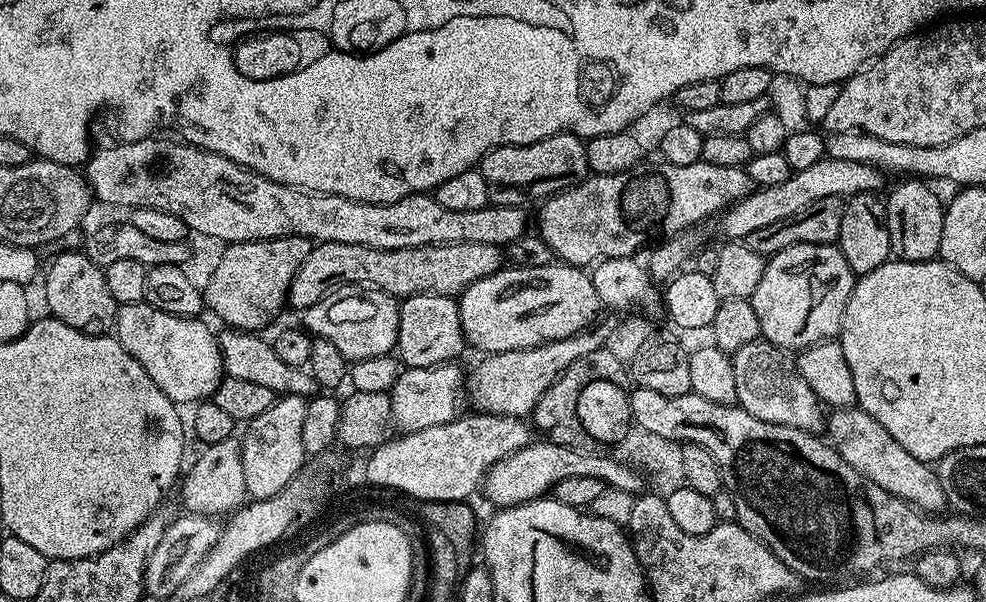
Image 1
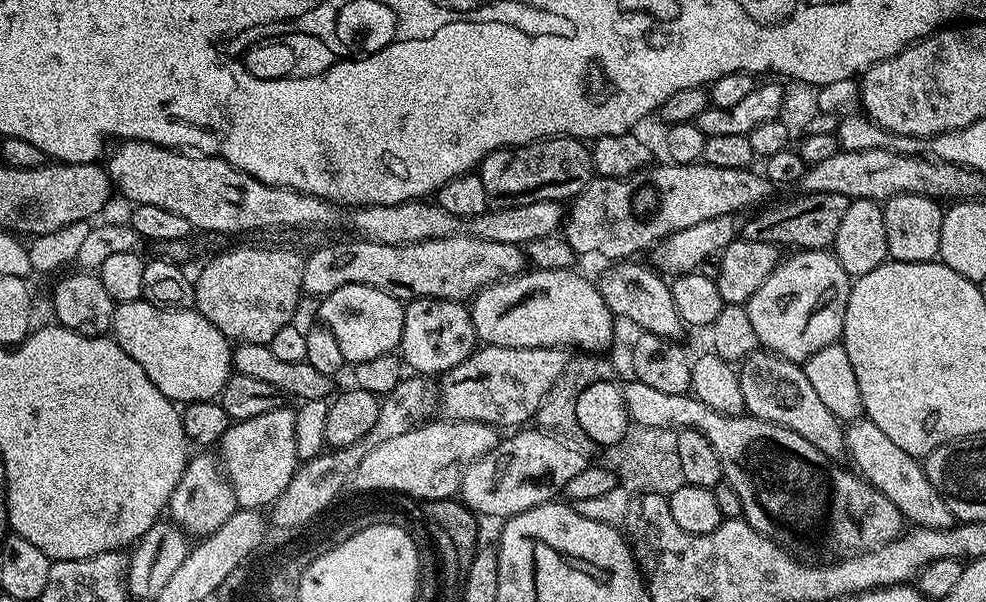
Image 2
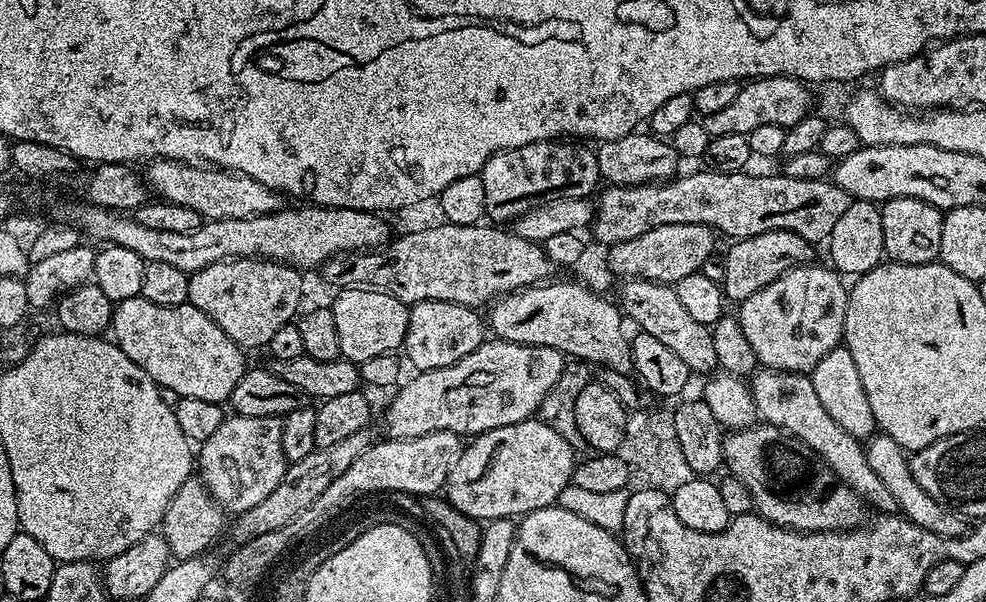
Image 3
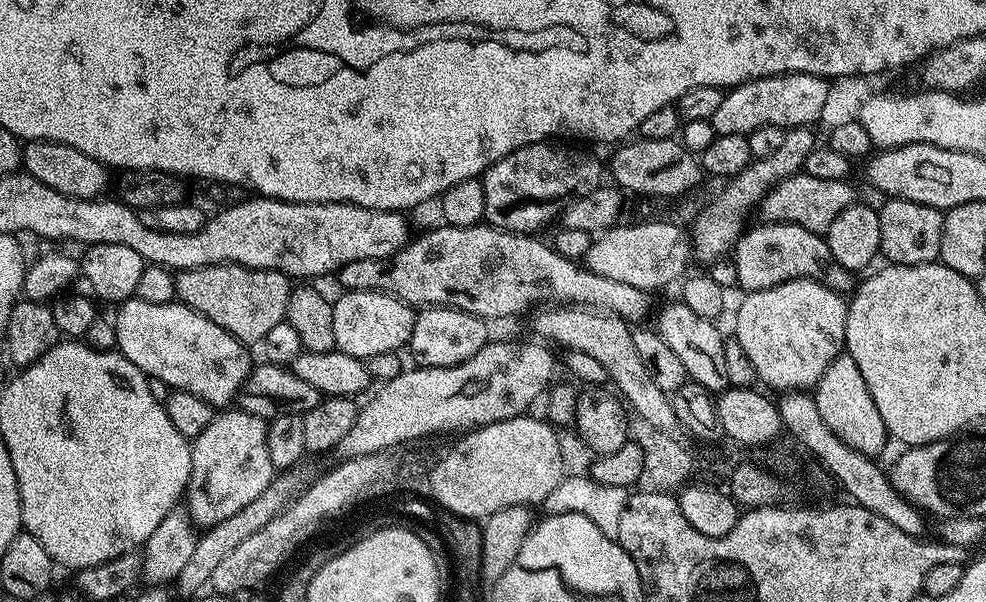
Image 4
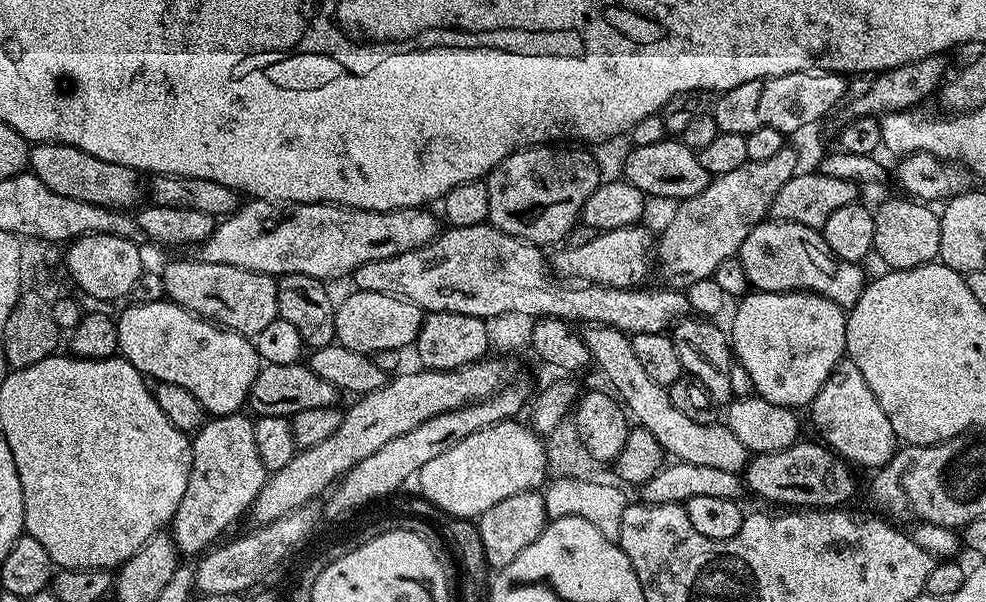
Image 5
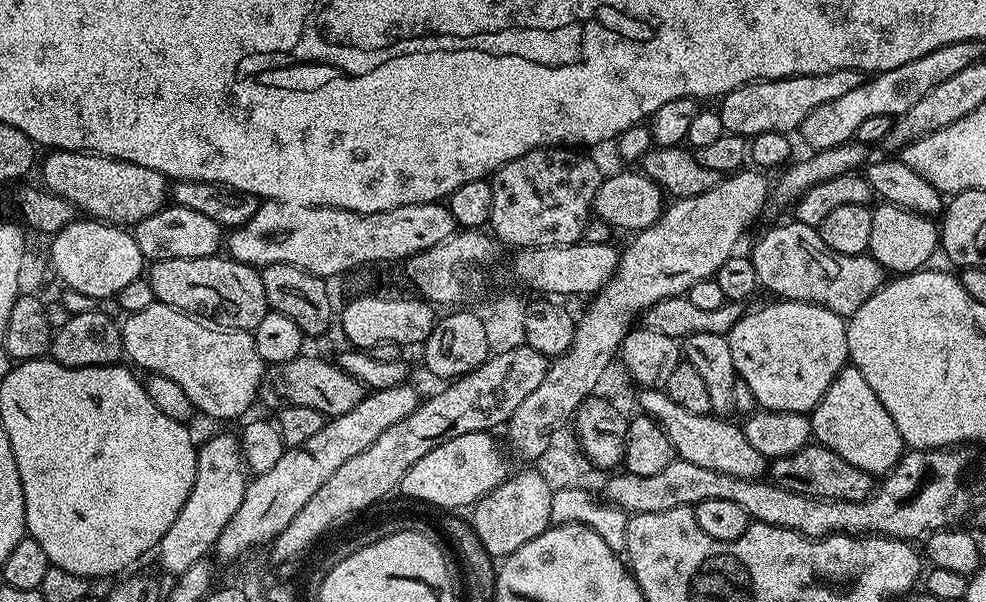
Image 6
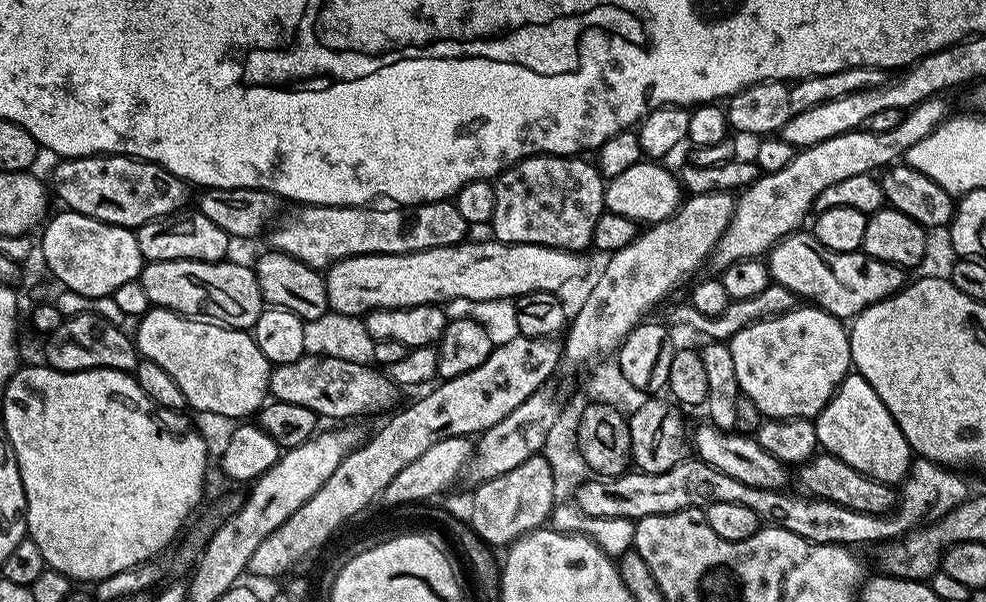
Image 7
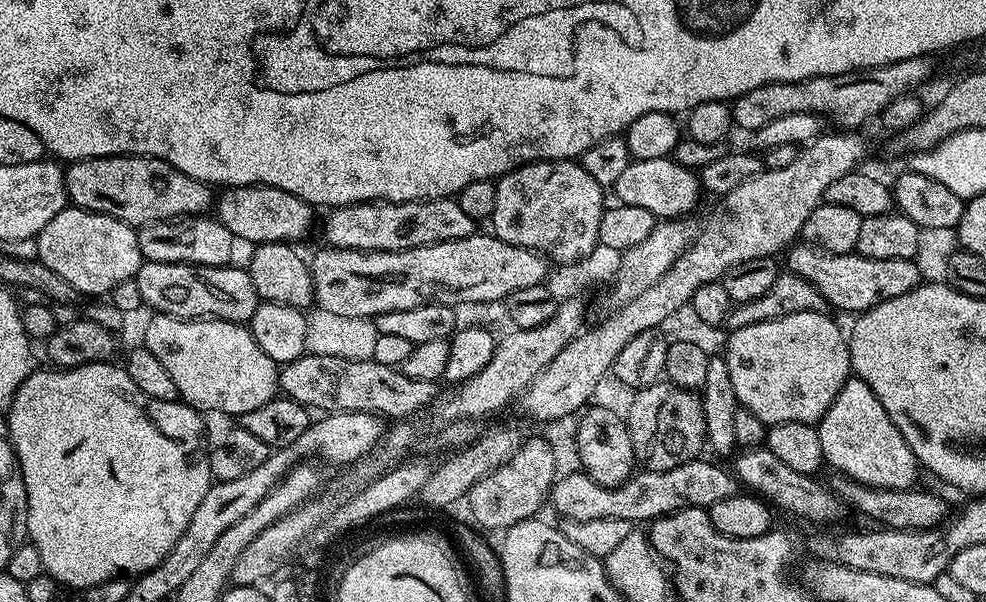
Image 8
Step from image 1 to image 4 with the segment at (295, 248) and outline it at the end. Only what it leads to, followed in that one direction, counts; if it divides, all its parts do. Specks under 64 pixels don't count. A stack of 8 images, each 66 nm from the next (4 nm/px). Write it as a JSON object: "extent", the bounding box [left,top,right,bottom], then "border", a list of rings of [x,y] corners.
{"extent":[175,264,293,346],"border":[[[211,264],[175,273],[176,300],[210,318],[245,346],[259,345],[272,327],[285,323],[293,281],[284,272],[243,268],[240,264]]]}

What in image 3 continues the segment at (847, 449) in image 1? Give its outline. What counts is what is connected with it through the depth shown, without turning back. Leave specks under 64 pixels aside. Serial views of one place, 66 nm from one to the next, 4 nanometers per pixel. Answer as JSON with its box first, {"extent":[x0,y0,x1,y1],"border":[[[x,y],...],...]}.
{"extent":[866,434,970,538],"border":[[[883,434],[873,435],[867,441],[866,451],[870,470],[874,470],[874,474],[878,474],[878,478],[882,478],[886,490],[890,490],[890,494],[894,494],[894,502],[899,515],[922,526],[922,530],[930,530],[930,534],[942,534],[942,538],[963,536],[968,531],[970,524],[965,517],[945,508],[934,498],[930,498],[930,494],[926,494],[926,490],[922,490],[922,486],[918,486],[918,482],[914,482],[905,449],[900,448],[898,442],[894,442],[894,438]]]}

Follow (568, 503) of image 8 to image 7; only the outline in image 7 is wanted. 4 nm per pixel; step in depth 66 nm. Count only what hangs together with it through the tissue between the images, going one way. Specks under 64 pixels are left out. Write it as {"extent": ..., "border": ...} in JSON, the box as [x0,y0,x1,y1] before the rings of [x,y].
{"extent":[574,458,970,546],"border":[[[685,458],[681,464],[665,472],[629,470],[623,476],[589,478],[576,492],[574,500],[586,510],[586,514],[594,514],[596,518],[630,518],[635,521],[687,508],[703,510],[714,502],[738,502],[750,506],[765,525],[790,530],[790,534],[798,534],[798,538],[806,538],[812,544],[857,546],[870,540],[890,541],[921,527],[931,516],[939,518],[954,510],[970,495],[967,482],[956,472],[959,471],[932,460],[913,459],[899,489],[898,503],[883,516],[850,510],[804,494],[795,496],[792,490],[762,490],[746,486],[746,482],[738,482],[738,478],[730,478],[730,474],[722,474],[722,470],[714,470],[714,466],[695,458]]]}

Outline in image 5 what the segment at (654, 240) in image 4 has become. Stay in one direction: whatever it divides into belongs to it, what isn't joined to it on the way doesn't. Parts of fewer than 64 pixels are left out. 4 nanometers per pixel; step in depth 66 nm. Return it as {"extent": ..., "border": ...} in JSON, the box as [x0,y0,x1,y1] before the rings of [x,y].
{"extent":[550,226,654,288],"border":[[[644,226],[601,232],[582,246],[564,246],[560,250],[556,257],[551,257],[550,264],[561,277],[589,284],[607,284],[610,288],[635,288],[643,285],[647,281],[644,279],[648,276],[648,267],[654,264],[654,236]]]}

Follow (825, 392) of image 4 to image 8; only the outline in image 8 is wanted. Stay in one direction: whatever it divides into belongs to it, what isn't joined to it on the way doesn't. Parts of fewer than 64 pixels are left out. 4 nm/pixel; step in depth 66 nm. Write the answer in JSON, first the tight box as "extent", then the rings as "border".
{"extent":[818,378,917,490],"border":[[[855,378],[846,381],[830,410],[818,421],[818,431],[825,461],[832,463],[837,473],[872,488],[903,490],[917,483],[916,456],[866,382]]]}

